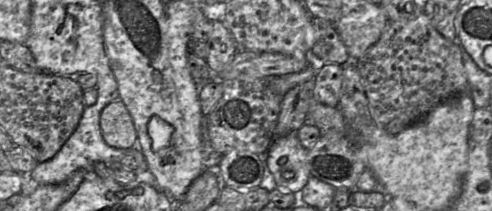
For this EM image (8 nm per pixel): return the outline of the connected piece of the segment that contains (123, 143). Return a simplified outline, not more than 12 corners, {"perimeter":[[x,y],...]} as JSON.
{"perimeter":[[120,99],[102,110],[100,127],[110,147],[138,142],[133,119]]}

